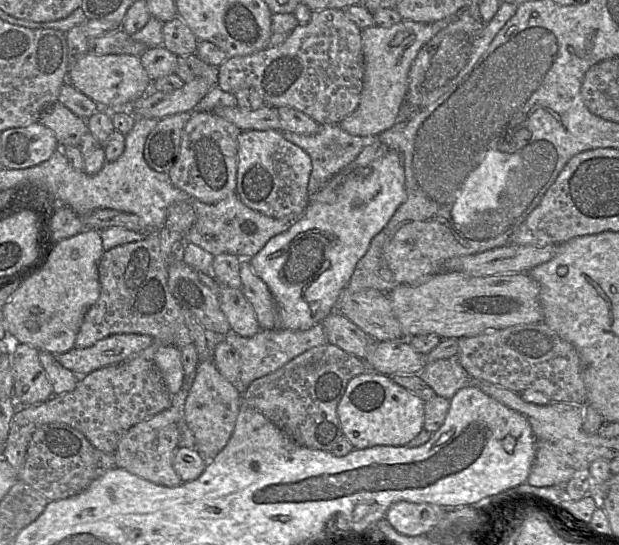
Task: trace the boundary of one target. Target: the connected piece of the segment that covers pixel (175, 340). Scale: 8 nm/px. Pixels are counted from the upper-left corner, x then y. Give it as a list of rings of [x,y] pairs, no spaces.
[[[158,232],[149,233],[142,241],[116,246],[104,252],[98,273],[100,296],[84,317],[75,348],[91,347],[114,334],[149,335],[160,345],[172,345],[179,349],[193,343],[183,309],[168,288],[167,262],[160,248]]]

